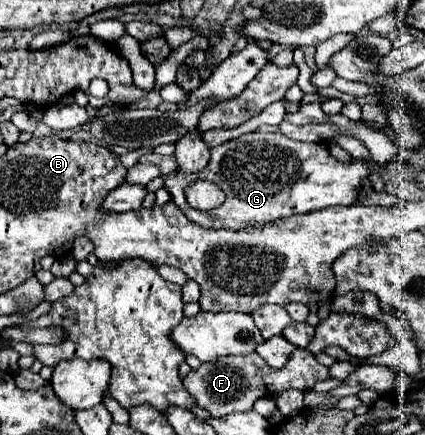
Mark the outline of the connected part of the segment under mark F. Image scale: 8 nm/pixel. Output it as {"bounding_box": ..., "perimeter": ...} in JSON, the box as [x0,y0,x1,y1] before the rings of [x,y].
{"bounding_box":[184,349,330,417],"perimeter":[[[296,349],[282,369],[272,369],[258,353],[244,357],[226,355],[216,359],[214,363],[202,363],[196,371],[190,371],[184,377],[184,387],[190,391],[190,395],[196,397],[198,405],[206,409],[212,417],[226,417],[236,411],[250,411],[252,405],[264,395],[274,397],[288,389],[308,391],[314,387],[314,383],[324,379],[330,379],[328,367],[320,365],[308,349]]]}

